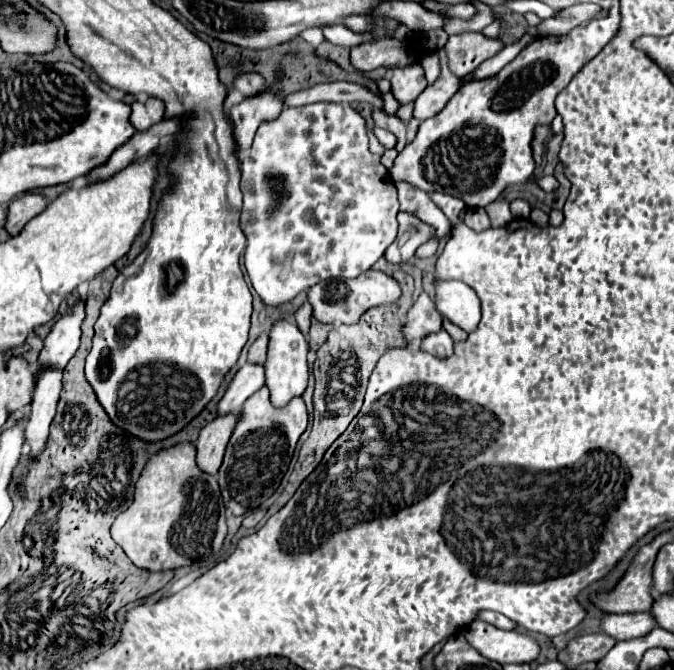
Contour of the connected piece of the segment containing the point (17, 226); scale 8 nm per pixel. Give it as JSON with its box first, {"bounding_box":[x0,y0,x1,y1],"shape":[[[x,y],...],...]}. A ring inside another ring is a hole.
{"bounding_box":[5,193,47,237],"shape":[[[25,193],[25,195],[17,197],[9,205],[7,219],[5,219],[5,231],[11,237],[17,235],[25,227],[25,223],[29,223],[41,211],[45,211],[45,207],[47,207],[47,201],[37,193]]]}

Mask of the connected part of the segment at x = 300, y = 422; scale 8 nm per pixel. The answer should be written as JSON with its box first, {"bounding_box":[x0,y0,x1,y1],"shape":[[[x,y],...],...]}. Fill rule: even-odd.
{"bounding_box":[219,387,307,515],"shape":[[[263,387],[243,405],[241,421],[237,423],[223,465],[219,469],[219,487],[225,507],[233,515],[245,515],[267,501],[279,487],[287,473],[295,445],[307,427],[307,409],[301,397],[293,399],[287,407],[275,409],[269,401],[269,391]]]}

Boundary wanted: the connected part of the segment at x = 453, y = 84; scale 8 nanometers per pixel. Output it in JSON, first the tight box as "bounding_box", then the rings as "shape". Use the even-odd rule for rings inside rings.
{"bounding_box":[413,49,463,121],"shape":[[[443,49],[439,51],[439,57],[441,57],[441,75],[439,75],[439,79],[425,89],[421,99],[415,101],[413,115],[419,121],[425,121],[425,119],[437,115],[447,105],[447,101],[459,91],[459,87],[463,85],[463,81],[449,71],[447,55],[445,55]]]}

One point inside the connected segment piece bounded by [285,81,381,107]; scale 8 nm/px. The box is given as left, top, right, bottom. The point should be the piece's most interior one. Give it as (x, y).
(341, 92)

